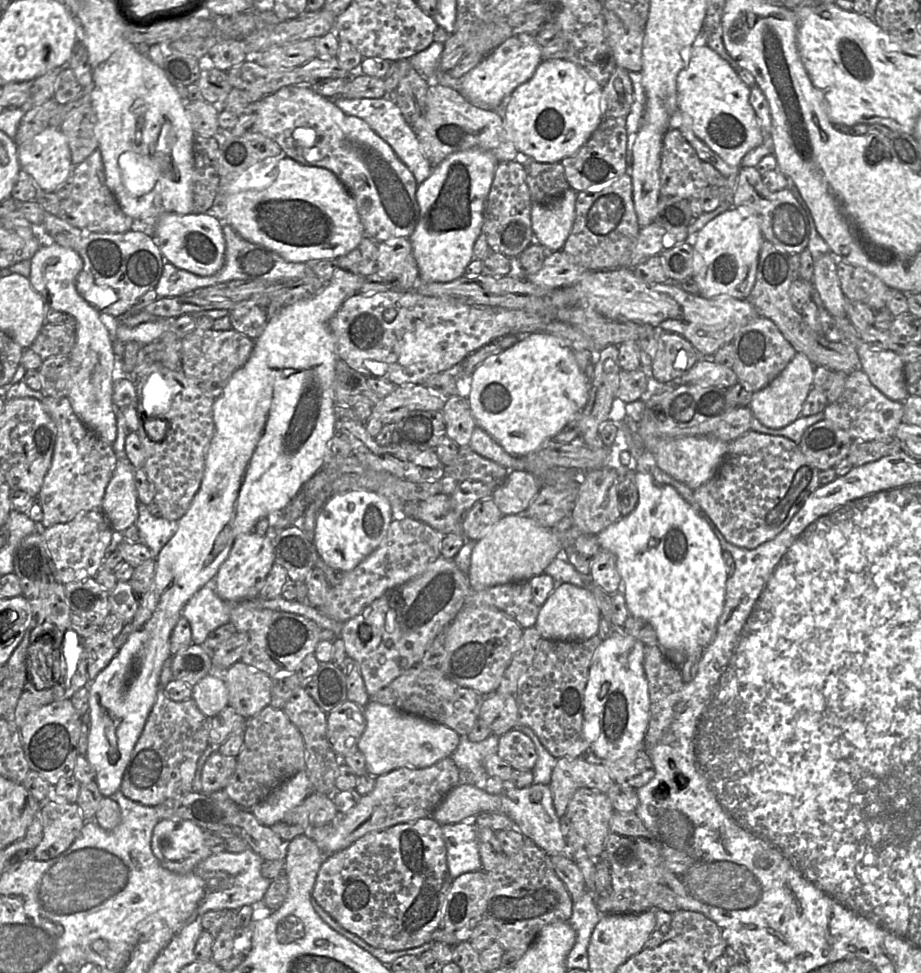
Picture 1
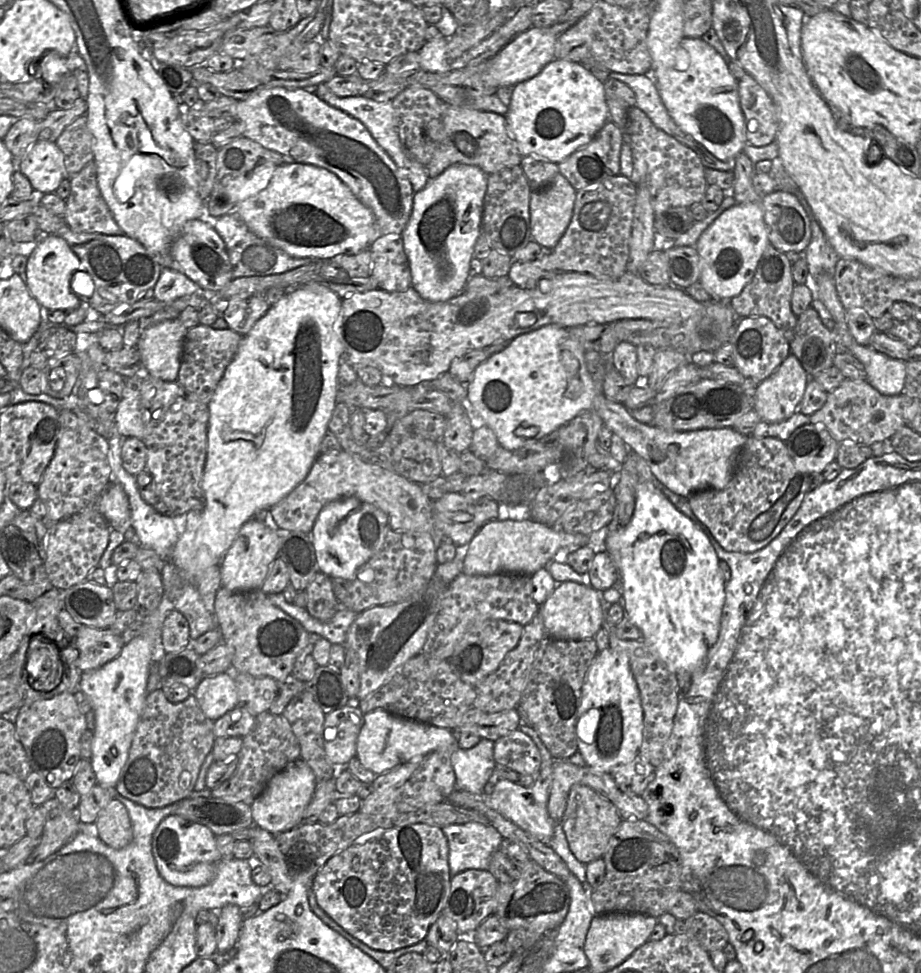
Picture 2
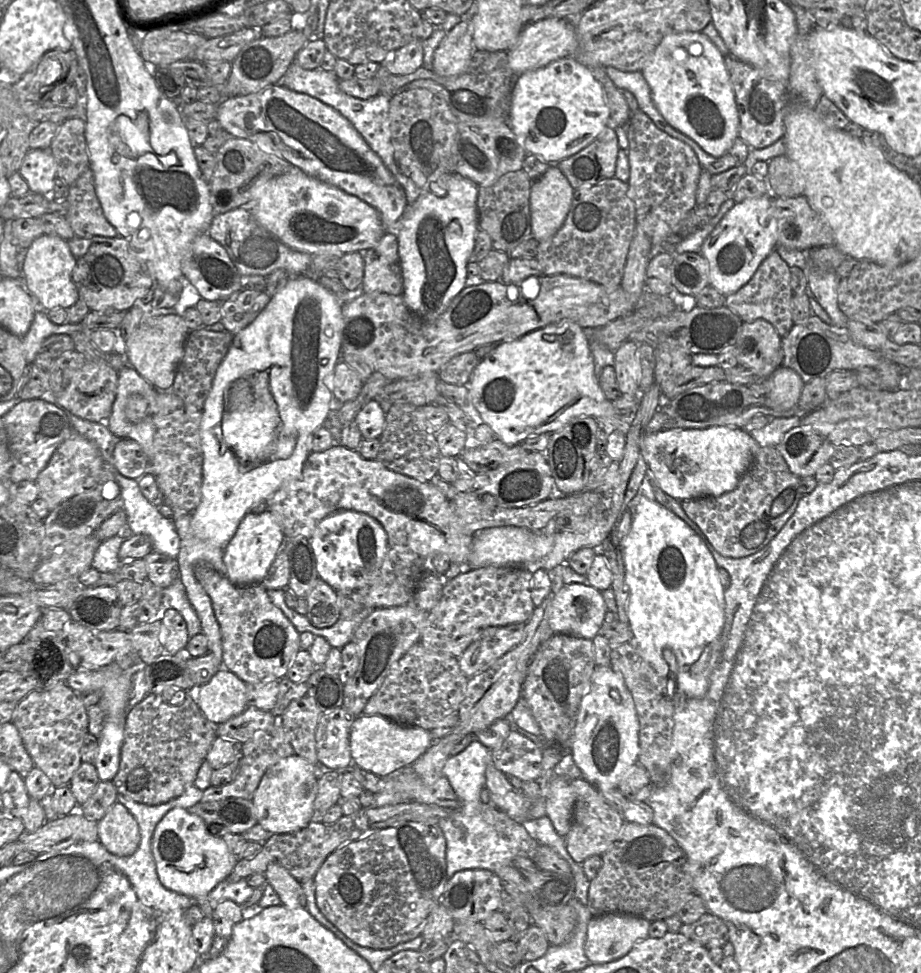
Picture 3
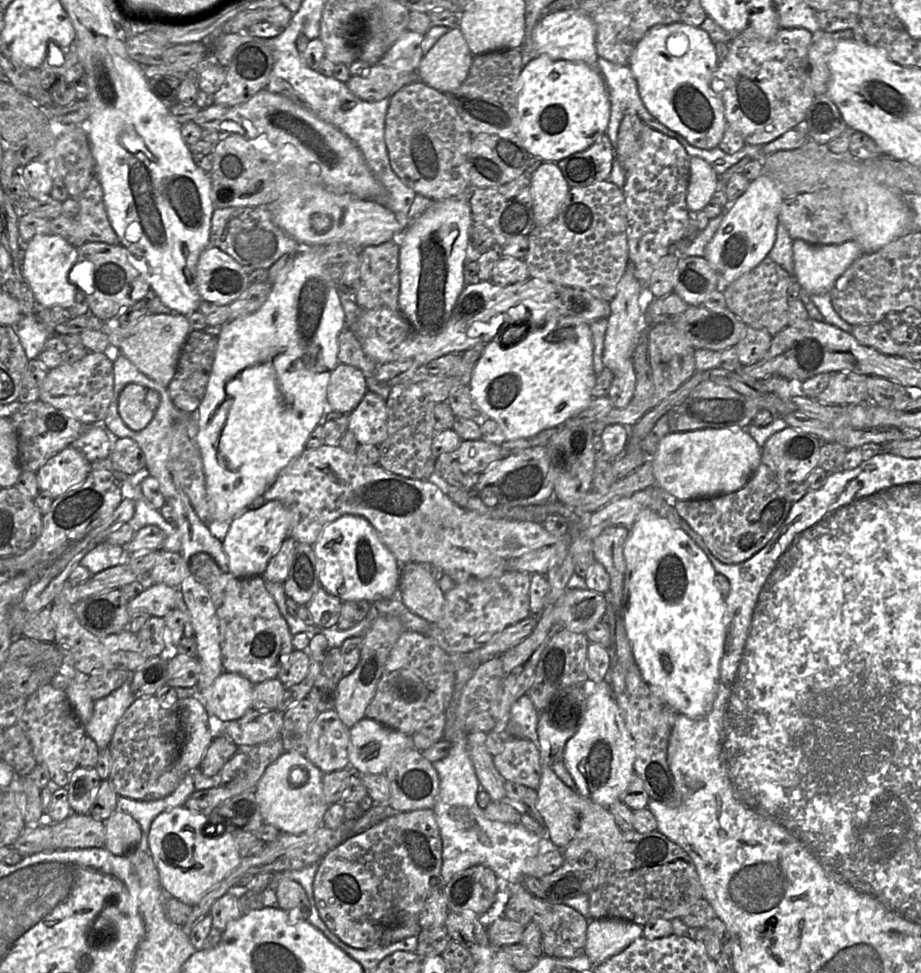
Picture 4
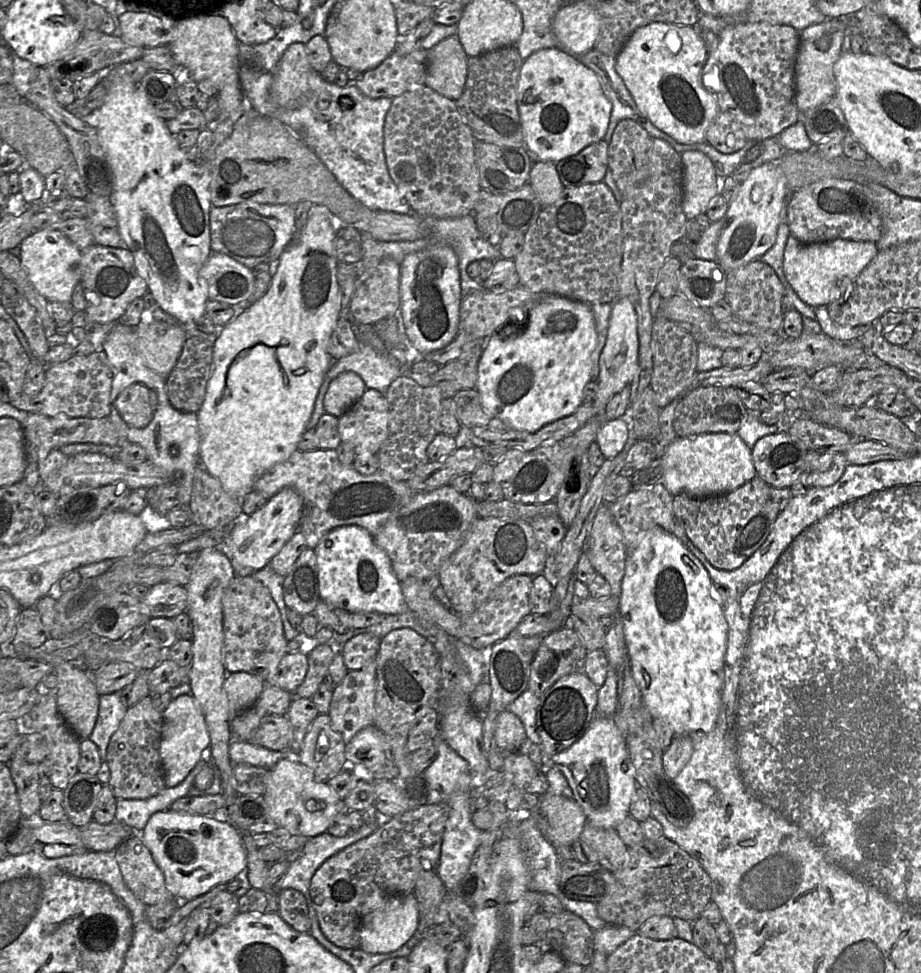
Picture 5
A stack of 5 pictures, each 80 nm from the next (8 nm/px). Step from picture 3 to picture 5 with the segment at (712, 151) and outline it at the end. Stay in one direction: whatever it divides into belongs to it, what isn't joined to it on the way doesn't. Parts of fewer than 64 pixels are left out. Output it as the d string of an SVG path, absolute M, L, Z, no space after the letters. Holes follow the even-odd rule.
M653 22L632 33L615 59L615 69L654 126L678 142L700 143L720 111L716 98L701 82L708 55L697 25Z

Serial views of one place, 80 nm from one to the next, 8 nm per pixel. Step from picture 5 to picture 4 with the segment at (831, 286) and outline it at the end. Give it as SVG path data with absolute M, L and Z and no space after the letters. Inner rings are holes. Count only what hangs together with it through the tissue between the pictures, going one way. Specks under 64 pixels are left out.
M801 239L793 240L794 275L802 289L809 295L829 293L837 278L861 256L864 251L854 240L841 244L810 244Z

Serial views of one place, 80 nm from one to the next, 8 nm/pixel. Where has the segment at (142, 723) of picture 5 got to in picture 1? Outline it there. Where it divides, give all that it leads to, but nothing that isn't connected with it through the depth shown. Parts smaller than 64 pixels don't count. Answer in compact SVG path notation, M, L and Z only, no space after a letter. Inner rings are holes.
M160 689L144 729L131 753L120 785L120 791L130 800L145 806L158 806L168 799L185 795L192 790L197 763L209 745L209 718L197 707L192 698L172 701Z

